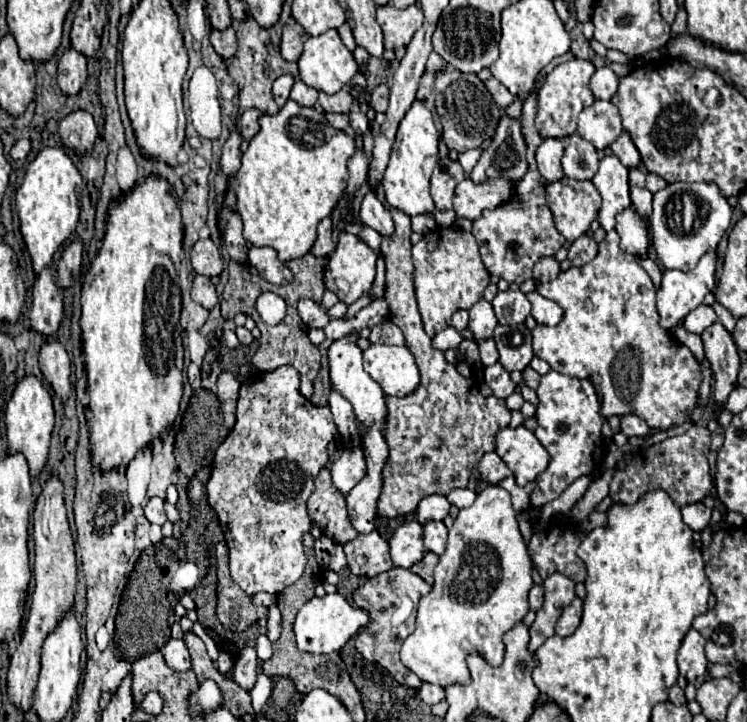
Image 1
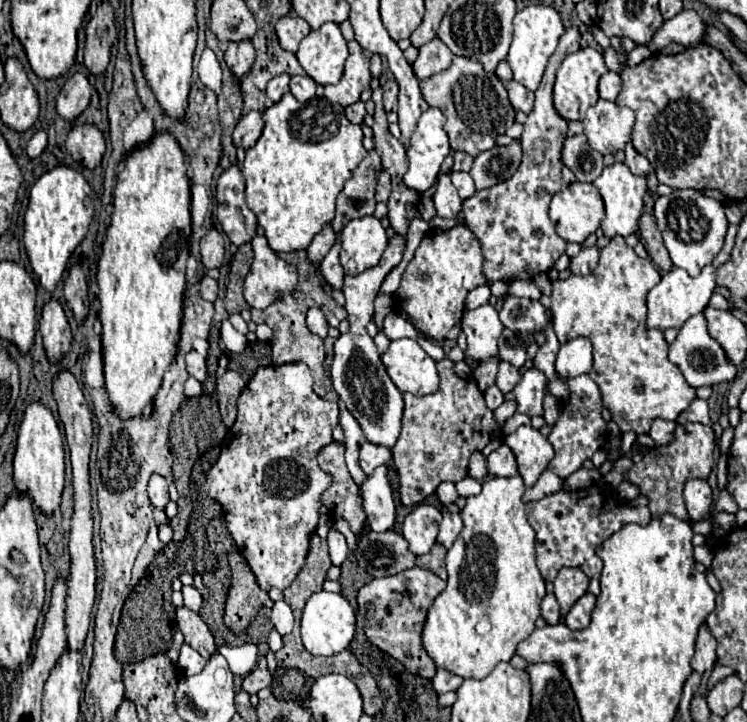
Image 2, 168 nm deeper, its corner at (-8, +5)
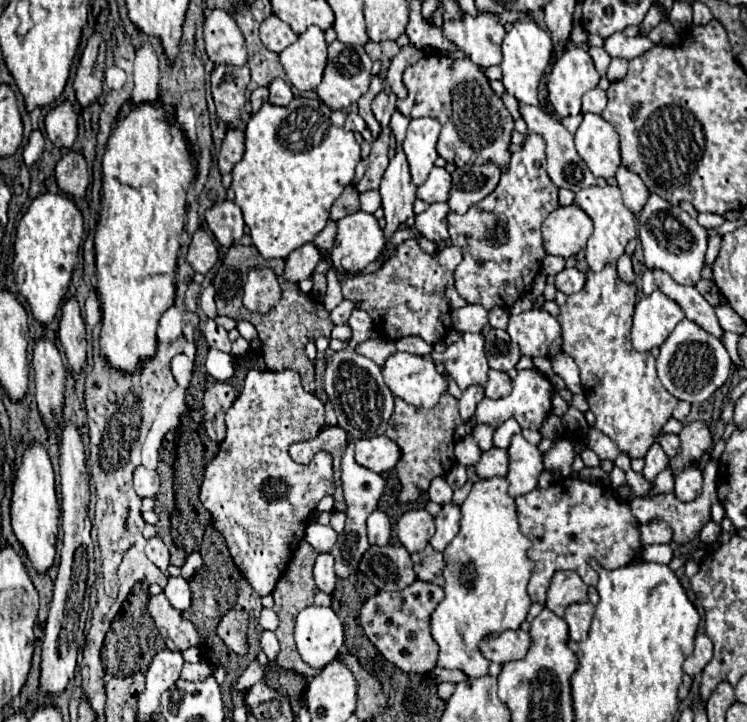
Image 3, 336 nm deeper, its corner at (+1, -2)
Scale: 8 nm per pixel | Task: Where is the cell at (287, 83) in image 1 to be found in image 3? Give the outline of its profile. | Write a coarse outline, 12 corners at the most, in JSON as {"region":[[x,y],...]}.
{"region":[[257,88],[251,94],[251,110],[257,112],[267,102],[269,90]]}

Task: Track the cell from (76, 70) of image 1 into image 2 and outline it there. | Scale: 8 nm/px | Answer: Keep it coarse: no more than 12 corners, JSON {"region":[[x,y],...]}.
{"region":[[74,73],[62,87],[56,109],[78,117],[90,103],[92,85]]}

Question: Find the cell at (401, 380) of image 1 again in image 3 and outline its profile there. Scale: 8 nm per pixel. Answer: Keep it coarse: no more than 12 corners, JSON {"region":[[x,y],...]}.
{"region":[[397,352],[383,364],[393,396],[427,410],[447,392],[435,364]]}

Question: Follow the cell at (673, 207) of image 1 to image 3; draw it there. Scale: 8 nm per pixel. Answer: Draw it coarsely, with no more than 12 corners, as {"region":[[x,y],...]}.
{"region":[[651,196],[637,218],[649,270],[701,280],[707,230]]}

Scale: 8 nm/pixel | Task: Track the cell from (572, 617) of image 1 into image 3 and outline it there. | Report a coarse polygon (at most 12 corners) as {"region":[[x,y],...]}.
{"region":[[571,604],[565,612],[571,640],[585,640],[595,606]]}

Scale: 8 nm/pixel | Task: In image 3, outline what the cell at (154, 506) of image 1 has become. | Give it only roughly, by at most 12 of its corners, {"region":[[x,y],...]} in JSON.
{"region":[[137,466],[133,472],[135,492],[141,498],[155,498],[159,474]]}

